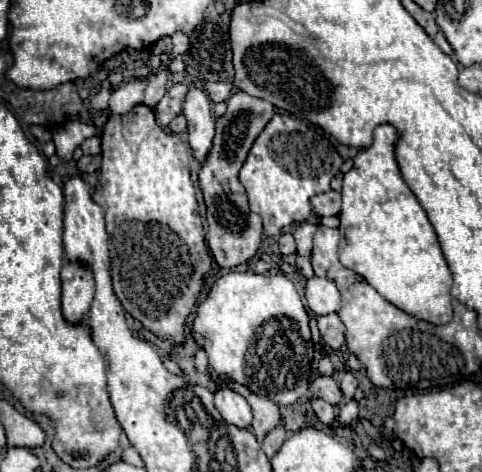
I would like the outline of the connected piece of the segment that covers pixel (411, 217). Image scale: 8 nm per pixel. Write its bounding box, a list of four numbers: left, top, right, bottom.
[340,125,452,325]

